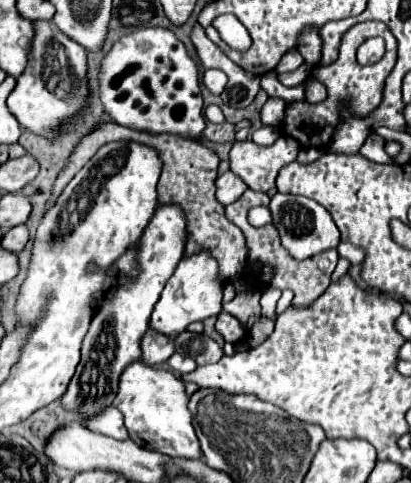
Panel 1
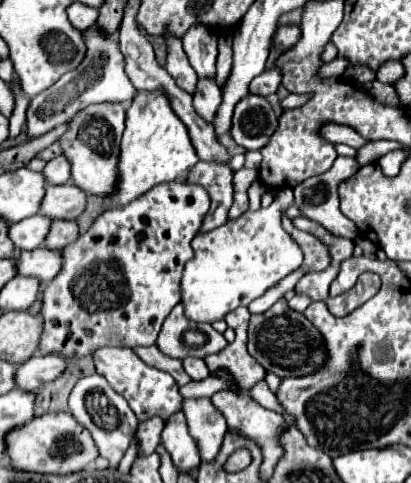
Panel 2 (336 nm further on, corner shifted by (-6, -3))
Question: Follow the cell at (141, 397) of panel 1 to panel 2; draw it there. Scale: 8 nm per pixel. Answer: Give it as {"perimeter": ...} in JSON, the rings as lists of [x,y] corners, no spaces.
{"perimeter":[[[105,346],[105,348],[93,352],[93,362],[95,362],[95,370],[101,376],[105,376],[105,380],[111,384],[111,388],[129,402],[131,410],[135,412],[135,416],[139,420],[145,420],[151,416],[161,416],[167,420],[171,414],[181,410],[183,398],[177,390],[175,380],[167,372],[147,366],[131,348]]]}

